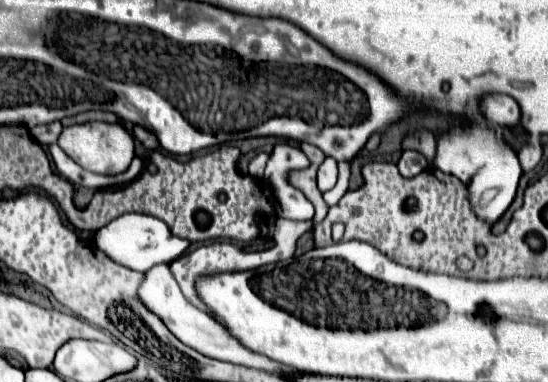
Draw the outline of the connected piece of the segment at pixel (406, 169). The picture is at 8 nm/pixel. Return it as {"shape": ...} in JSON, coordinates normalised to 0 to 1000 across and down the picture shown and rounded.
{"shape":[[[739,393],[732,419],[724,424],[728,435],[728,450],[735,466],[754,466],[757,455],[772,450],[779,440],[779,424],[776,424],[776,408],[761,393]]]}

